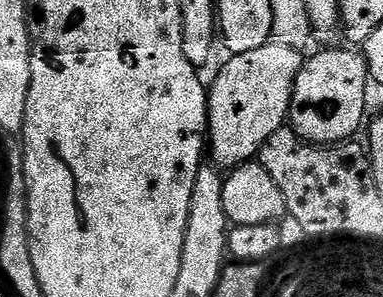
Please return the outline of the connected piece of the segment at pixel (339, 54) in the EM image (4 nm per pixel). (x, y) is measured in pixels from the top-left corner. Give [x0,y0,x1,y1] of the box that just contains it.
[290,48,367,145]

